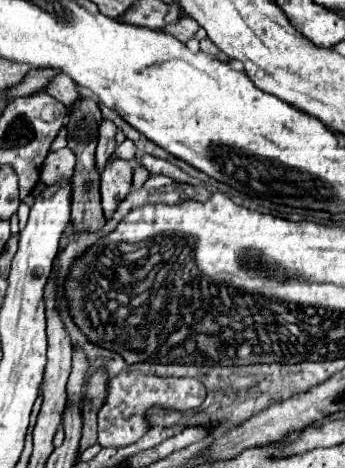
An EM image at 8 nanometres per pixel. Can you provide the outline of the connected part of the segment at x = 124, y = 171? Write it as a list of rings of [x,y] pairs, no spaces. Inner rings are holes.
[[[112,159],[110,165],[106,165],[106,169],[102,171],[102,183],[100,183],[102,209],[106,219],[110,219],[118,203],[126,199],[130,187],[132,187],[132,165],[122,159]]]

